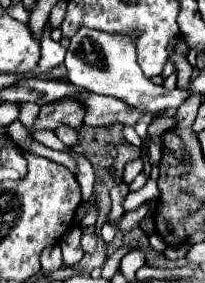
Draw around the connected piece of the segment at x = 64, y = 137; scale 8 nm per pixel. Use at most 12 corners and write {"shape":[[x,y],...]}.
{"shape":[[59,125],[57,135],[67,147],[77,141],[77,131],[69,125]]}

